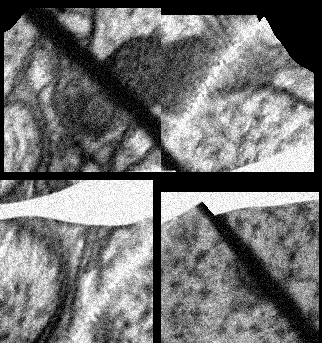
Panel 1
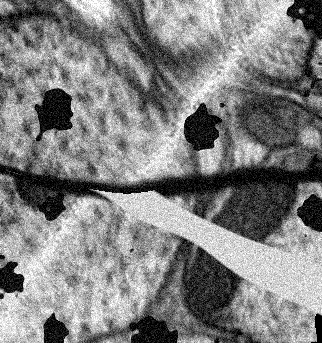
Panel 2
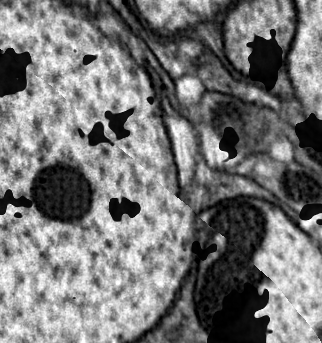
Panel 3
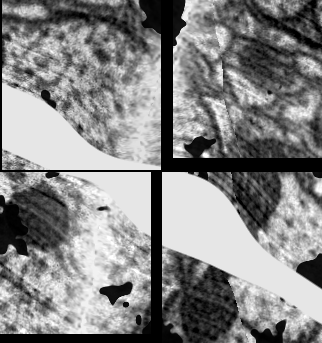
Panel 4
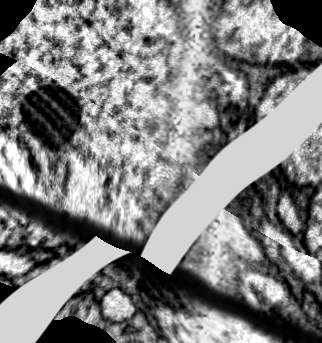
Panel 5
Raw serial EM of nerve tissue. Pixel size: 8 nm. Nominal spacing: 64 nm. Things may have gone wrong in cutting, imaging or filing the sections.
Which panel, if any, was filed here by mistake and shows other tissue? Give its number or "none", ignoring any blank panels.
none

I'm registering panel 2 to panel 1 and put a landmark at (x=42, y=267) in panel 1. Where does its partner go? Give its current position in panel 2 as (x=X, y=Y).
(x=184, y=44)

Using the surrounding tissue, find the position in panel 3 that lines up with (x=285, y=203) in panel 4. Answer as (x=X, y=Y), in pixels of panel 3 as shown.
(x=271, y=236)

